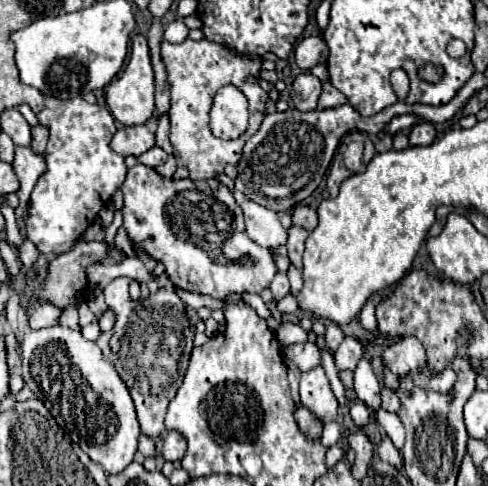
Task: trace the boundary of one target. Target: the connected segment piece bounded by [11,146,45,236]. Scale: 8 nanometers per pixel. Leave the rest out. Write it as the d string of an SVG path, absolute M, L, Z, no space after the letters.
M17 146L15 148L15 160L11 166L19 178L19 184L21 184L17 190L19 206L15 208L15 220L17 220L17 228L19 228L21 236L25 236L25 212L27 212L29 196L31 196L35 182L45 172L45 160L43 160L43 156L35 154L31 148Z

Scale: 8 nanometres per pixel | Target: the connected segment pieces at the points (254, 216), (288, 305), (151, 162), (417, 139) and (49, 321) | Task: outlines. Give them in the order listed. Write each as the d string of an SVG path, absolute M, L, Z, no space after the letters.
M243 200L241 204L243 216L245 216L245 226L247 234L253 242L257 242L263 248L277 248L287 242L287 232L281 226L277 214L253 200Z
M287 294L285 298L277 300L277 310L279 310L281 314L293 314L293 312L299 310L299 306L297 306L297 300L295 300L291 294Z
M153 146L153 148L149 148L145 154L137 156L137 162L139 162L139 164L145 164L145 166L149 166L149 168L157 168L157 166L165 164L165 160L167 160L167 154L165 154L159 146Z
M419 122L409 132L411 146L429 146L435 140L435 128L431 122Z
M39 304L31 314L29 314L29 326L31 330L39 330L39 328L47 328L57 324L61 316L61 308L53 306L53 304Z

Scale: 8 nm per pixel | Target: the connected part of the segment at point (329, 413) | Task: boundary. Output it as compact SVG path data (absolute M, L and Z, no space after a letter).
M321 366L305 372L301 376L301 404L313 412L313 416L329 424L337 418L337 398L331 392L329 380Z

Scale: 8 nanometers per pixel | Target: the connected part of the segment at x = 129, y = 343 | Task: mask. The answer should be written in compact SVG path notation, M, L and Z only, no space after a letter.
M115 278L113 282L109 282L103 288L103 294L105 294L107 306L117 312L117 322L113 328L115 334L111 338L111 350L113 350L111 362L115 364L119 376L123 378L123 382L127 384L127 388L133 396L133 402L137 408L137 418L141 424L141 432L149 438L161 438L167 432L167 428L163 424L167 404L171 402L171 398L175 398L177 388L183 382L183 376L185 376L187 364L189 364L189 356L193 350L193 332L189 332L185 304L175 294L175 290L163 290L163 288L157 294L151 294L147 300L133 302L133 300L129 300L129 294L127 294L127 278Z

